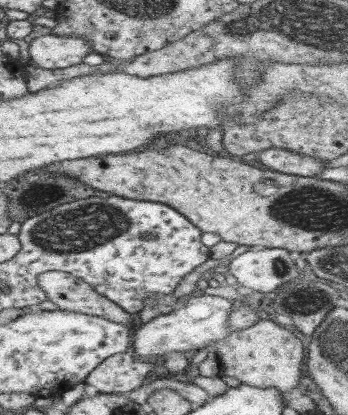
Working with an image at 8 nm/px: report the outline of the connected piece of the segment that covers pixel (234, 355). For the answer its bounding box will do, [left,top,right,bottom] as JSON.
[212,320,304,395]

